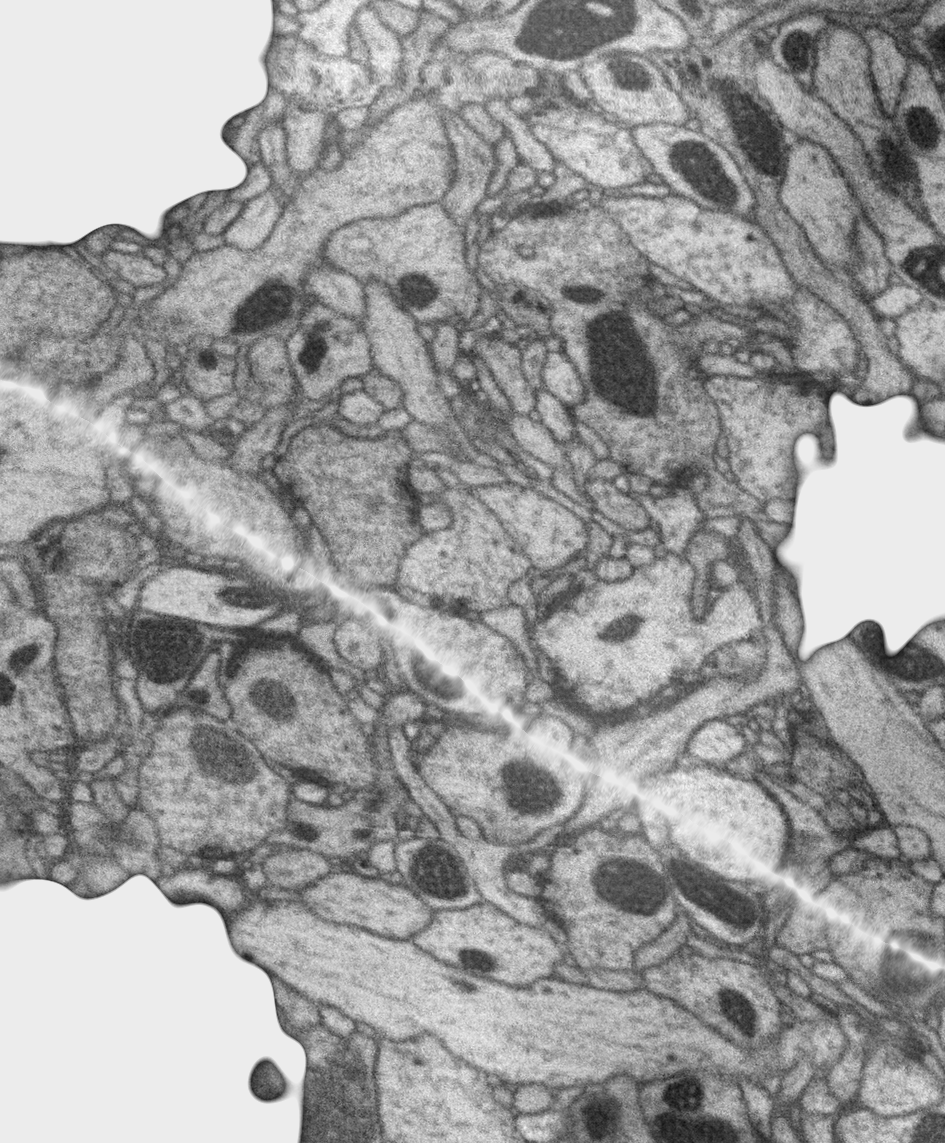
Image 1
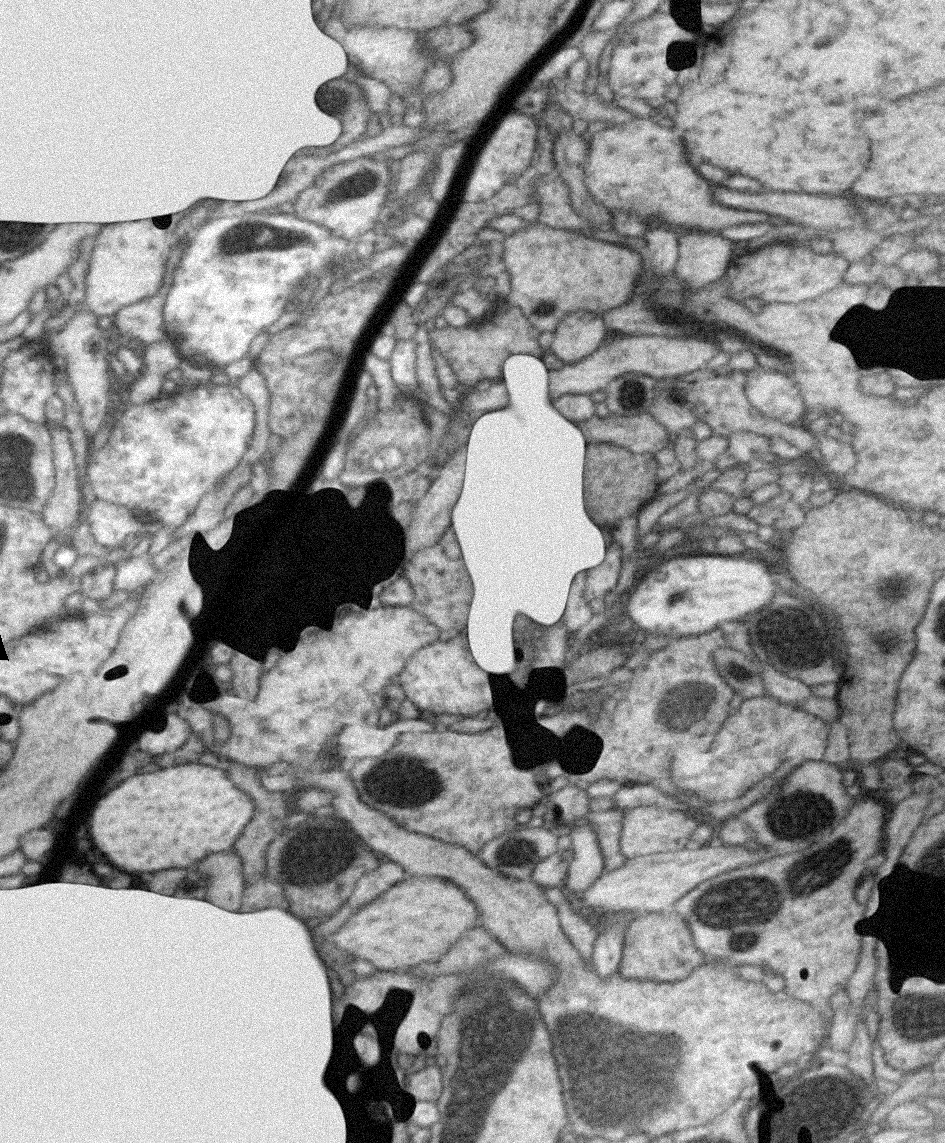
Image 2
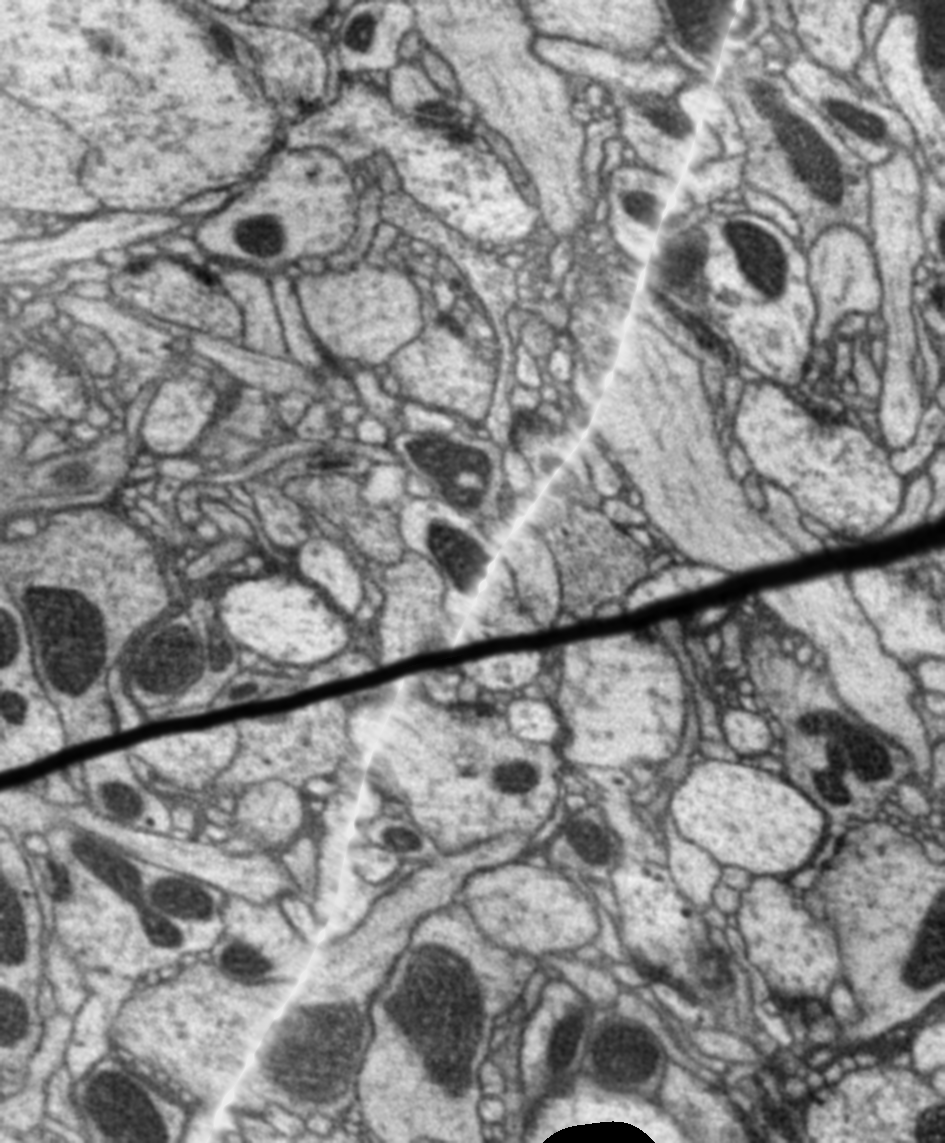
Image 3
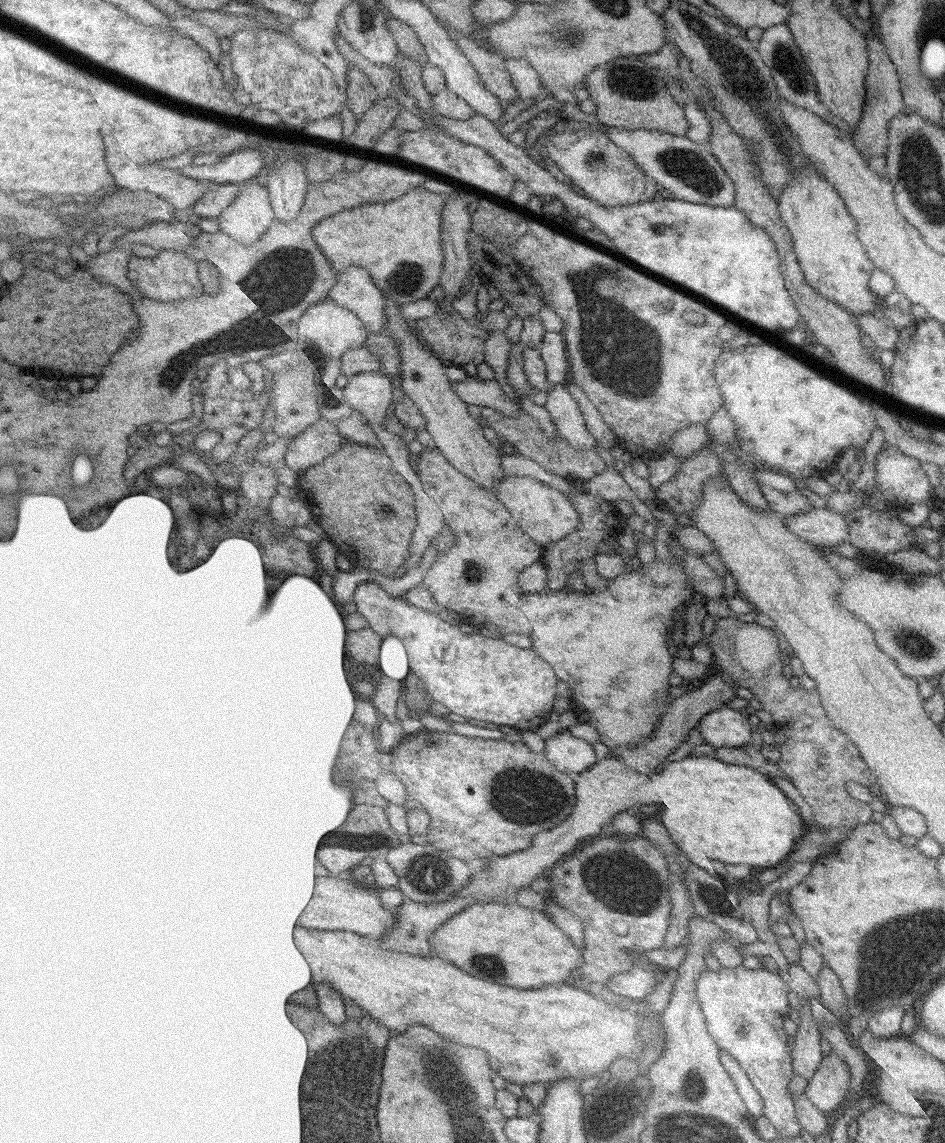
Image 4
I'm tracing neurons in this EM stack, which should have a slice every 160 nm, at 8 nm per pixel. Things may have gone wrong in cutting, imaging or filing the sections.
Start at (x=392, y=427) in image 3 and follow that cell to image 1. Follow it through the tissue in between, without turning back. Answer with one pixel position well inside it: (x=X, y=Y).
(x=336, y=289)

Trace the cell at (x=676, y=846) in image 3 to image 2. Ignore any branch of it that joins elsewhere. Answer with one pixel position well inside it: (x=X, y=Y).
(x=222, y=870)

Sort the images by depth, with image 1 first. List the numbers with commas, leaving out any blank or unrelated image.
1, 4, 2, 3

